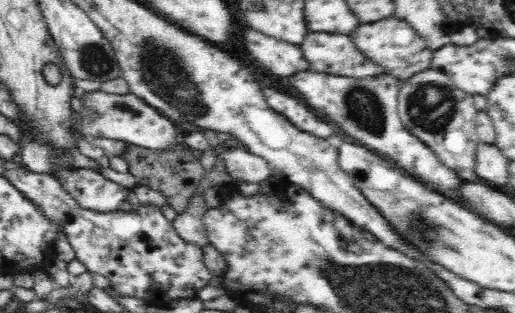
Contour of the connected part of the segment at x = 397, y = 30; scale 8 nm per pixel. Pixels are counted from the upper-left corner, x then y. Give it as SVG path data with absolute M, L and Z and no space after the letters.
M392 16L377 22L365 23L355 29L351 36L355 38L355 44L361 48L361 51L385 65L385 68L389 68L390 75L402 81L431 67L434 50L429 48L427 38L421 36L419 30L415 30L403 19Z

